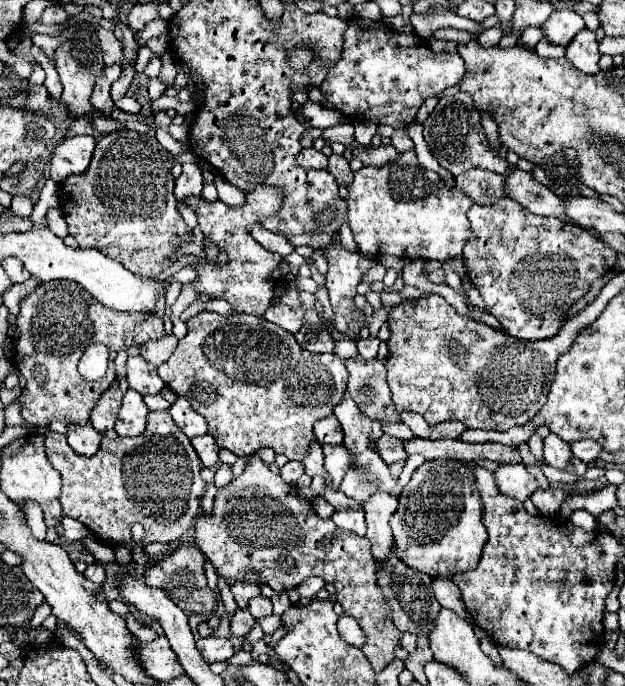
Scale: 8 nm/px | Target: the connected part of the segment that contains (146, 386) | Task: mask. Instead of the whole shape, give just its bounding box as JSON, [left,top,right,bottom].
[127,355,165,395]

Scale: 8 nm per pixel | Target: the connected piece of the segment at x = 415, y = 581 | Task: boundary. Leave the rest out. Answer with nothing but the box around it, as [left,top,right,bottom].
[377,549,441,637]

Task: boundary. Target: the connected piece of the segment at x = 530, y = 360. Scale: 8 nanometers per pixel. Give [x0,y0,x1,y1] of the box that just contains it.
[387,295,583,431]

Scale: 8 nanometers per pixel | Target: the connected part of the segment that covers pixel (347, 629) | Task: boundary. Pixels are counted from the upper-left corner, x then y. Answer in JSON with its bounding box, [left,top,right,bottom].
[337,615,363,647]

